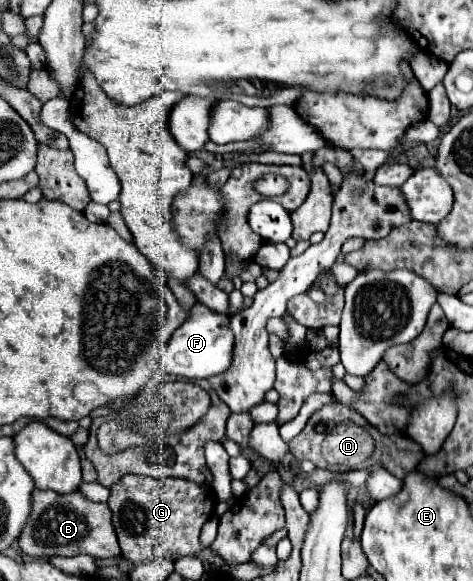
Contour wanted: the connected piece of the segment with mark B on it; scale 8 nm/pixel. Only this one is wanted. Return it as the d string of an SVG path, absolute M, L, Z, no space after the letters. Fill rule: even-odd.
M34 490L32 512L18 542L20 550L32 558L78 554L90 554L92 558L120 556L120 546L114 534L110 508L102 502L96 504L86 500L80 492L56 494L54 490Z

